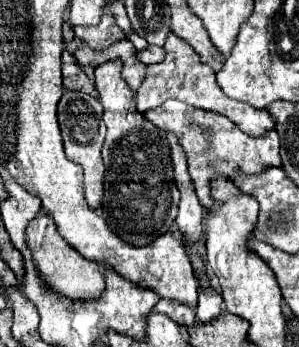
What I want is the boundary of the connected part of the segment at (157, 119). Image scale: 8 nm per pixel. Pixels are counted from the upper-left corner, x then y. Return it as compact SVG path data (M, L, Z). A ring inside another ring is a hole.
M172 99L168 103L162 103L160 107L148 111L144 117L150 123L154 123L156 127L160 127L164 131L170 131L170 133L174 133L178 137L180 145L186 151L188 171L192 175L192 181L194 181L194 187L196 187L198 197L204 197L204 195L200 195L200 187L204 185L204 181L210 181L214 175L220 175L222 173L222 175L228 175L230 177L230 175L234 175L234 171L242 171L244 175L256 175L256 173L262 173L268 167L282 167L282 161L280 161L280 141L278 141L278 133L276 131L270 131L266 137L256 139L256 137L250 137L250 135L242 133L230 119L226 119L222 115L216 115L216 113L204 111L204 109L192 109L186 103L172 101Z

